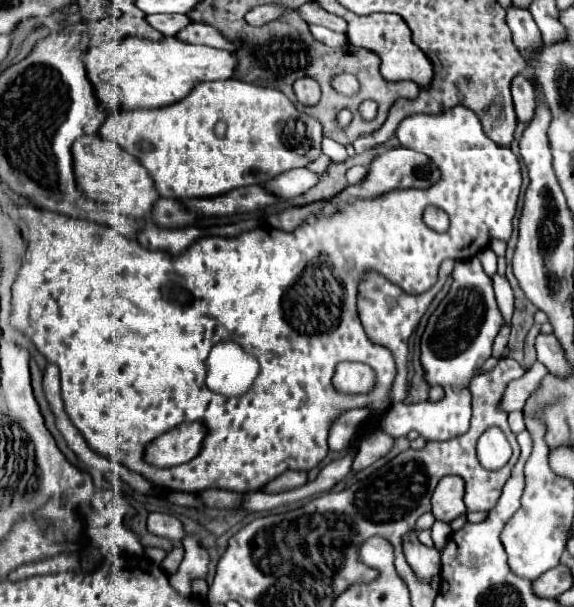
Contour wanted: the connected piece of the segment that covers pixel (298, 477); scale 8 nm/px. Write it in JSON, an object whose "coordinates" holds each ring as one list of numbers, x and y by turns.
{"coordinates":[[286,472,286,474,280,474,278,478,274,478,274,482,266,484,266,492,270,494,276,494,276,492,286,492,286,490,292,490,292,488,298,488,306,484,306,472]]}

